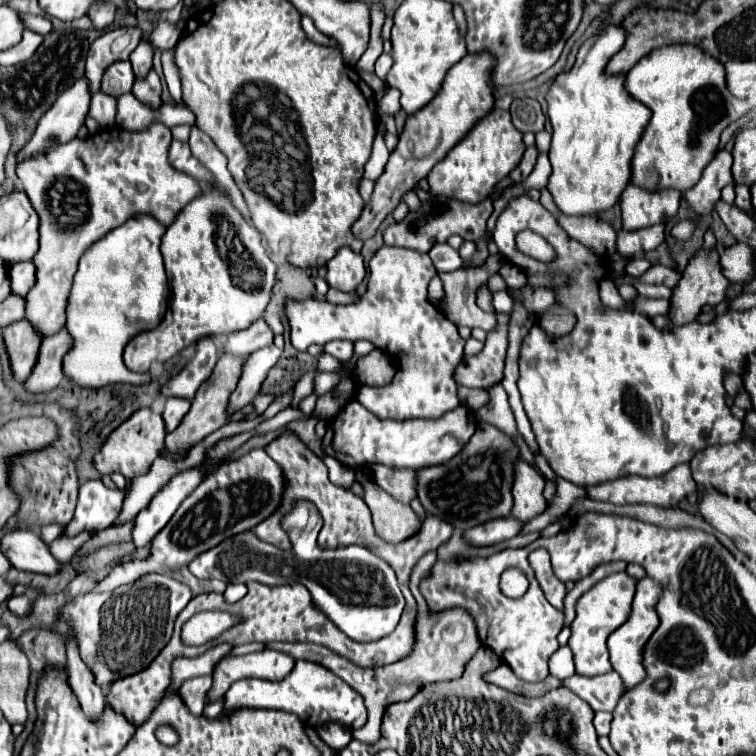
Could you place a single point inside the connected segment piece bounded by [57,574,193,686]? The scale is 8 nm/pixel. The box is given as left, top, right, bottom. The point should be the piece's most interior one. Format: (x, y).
(121, 632)

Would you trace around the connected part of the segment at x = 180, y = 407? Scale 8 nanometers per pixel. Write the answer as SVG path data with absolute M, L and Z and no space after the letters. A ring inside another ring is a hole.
M167 398L165 402L165 410L163 410L163 420L167 426L167 432L175 430L177 424L181 422L181 418L187 414L191 402L185 398Z

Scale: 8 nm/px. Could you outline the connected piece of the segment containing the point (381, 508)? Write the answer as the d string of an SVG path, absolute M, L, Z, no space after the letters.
M365 482L363 500L373 514L375 532L387 542L401 542L416 534L421 528L421 522L411 506L405 506L393 500L387 492L383 492L375 482Z

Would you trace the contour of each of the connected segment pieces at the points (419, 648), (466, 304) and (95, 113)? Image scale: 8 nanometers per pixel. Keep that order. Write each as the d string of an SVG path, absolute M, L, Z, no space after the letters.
M433 551L428 552L417 562L413 568L413 576L411 576L411 592L417 600L417 624L415 624L415 634L417 634L417 644L415 650L393 664L387 666L379 666L379 668L361 668L355 666L353 662L349 662L347 658L327 650L325 646L319 644L305 644L305 642L269 642L269 644L261 644L257 642L245 644L245 646L235 646L231 648L231 652L227 656L241 656L241 654L249 654L261 651L264 648L273 648L273 650L281 650L285 654L291 654L295 660L311 660L317 664L323 664L325 668L333 670L339 678L343 678L353 690L357 690L363 700L365 700L365 708L369 712L369 720L361 730L353 732L355 740L361 740L365 744L375 744L379 740L379 732L381 732L381 722L383 722L383 712L389 704L395 702L405 702L411 700L425 684L433 684L433 682L441 682L441 680L457 680L461 676L461 658L463 656L473 656L479 646L481 640L477 640L477 628L473 624L473 618L465 612L465 608L447 608L442 612L431 612L428 605L419 591L419 583L427 576L434 564Z
M489 256L481 266L461 266L457 272L441 272L439 278L445 286L445 308L443 312L453 323L469 328L483 328L489 332L495 326L493 314L487 314L475 304L475 290L489 280L493 272L503 266L503 256Z
M95 92L91 96L89 106L89 118L95 118L101 126L113 126L115 124L115 104L117 100L113 96L107 96L103 92Z

